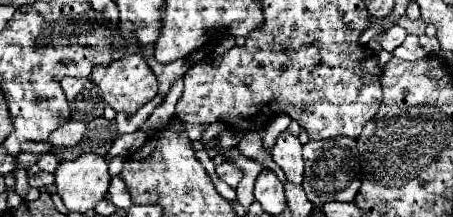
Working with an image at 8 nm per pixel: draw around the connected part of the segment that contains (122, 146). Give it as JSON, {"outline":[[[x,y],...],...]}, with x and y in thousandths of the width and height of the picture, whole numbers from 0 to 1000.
{"outline":[[[313,599],[285,618],[258,622],[245,687],[241,691],[241,705],[232,719],[236,751],[241,751],[256,719],[278,728],[280,714],[298,700],[325,650],[325,641],[333,641],[333,631],[342,627],[327,627],[327,618]]]}

